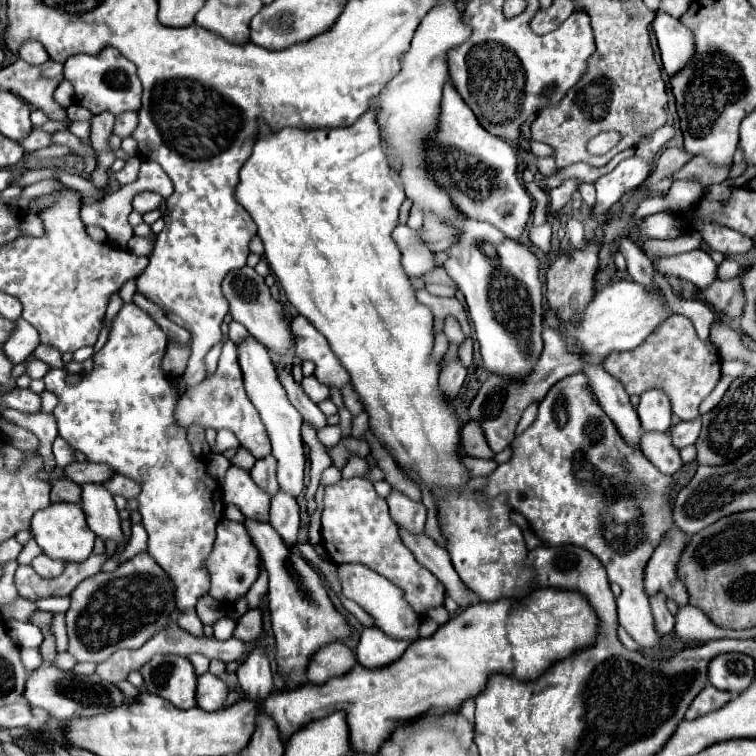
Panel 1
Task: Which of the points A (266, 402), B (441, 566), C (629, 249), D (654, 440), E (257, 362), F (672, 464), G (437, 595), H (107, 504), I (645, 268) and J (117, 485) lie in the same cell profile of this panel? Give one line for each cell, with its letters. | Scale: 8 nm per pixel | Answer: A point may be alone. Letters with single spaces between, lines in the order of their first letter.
A E
B
C I
D F
G
H
J

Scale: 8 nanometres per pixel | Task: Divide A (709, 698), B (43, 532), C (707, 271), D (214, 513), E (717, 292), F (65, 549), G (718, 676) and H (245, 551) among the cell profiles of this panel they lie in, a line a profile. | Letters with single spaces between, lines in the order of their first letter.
A
B F
C
D
E
G
H

